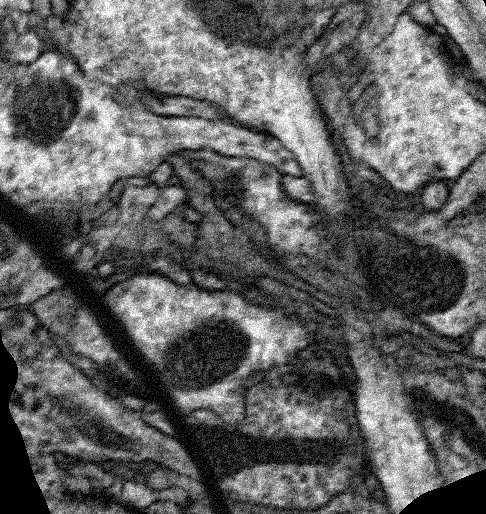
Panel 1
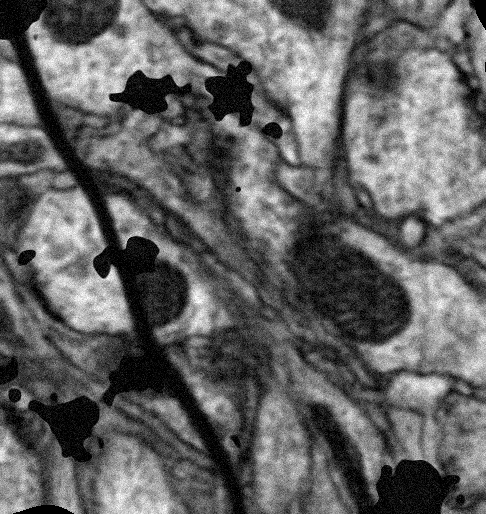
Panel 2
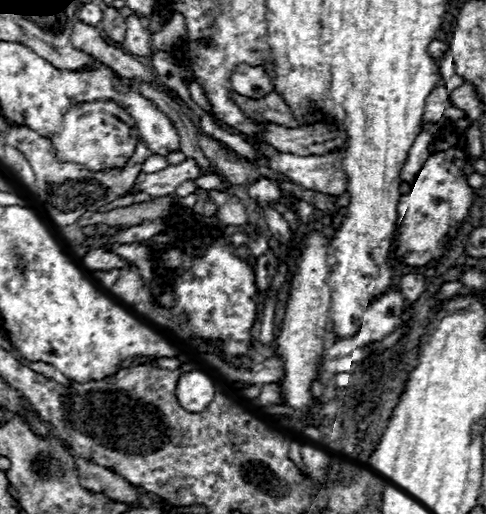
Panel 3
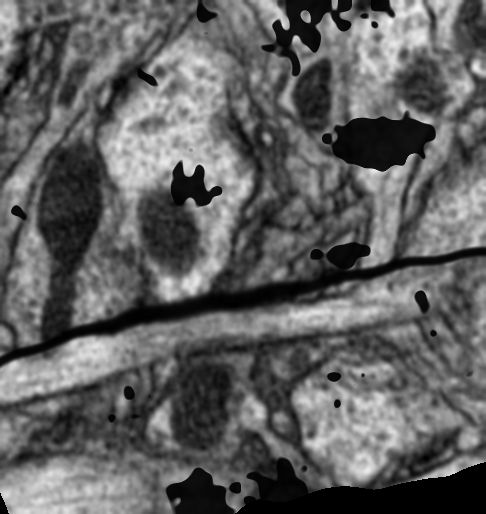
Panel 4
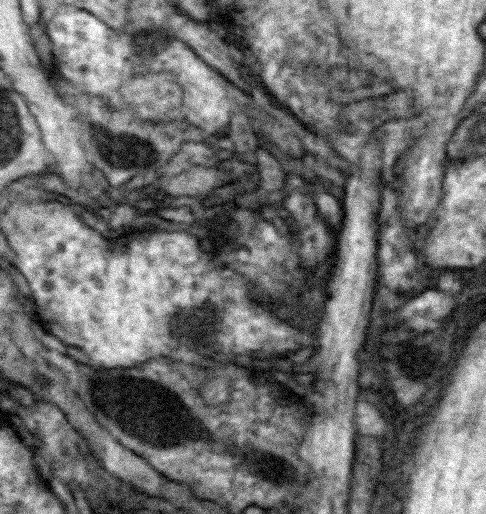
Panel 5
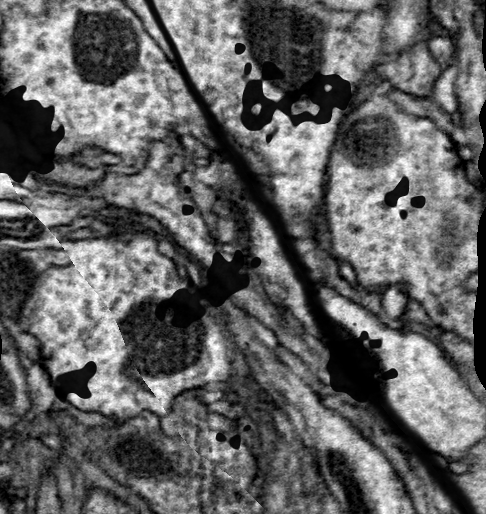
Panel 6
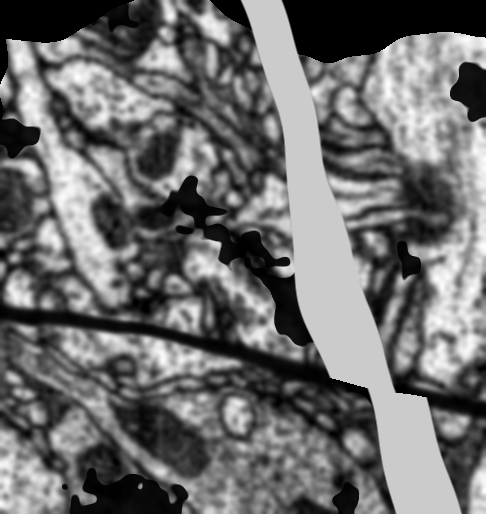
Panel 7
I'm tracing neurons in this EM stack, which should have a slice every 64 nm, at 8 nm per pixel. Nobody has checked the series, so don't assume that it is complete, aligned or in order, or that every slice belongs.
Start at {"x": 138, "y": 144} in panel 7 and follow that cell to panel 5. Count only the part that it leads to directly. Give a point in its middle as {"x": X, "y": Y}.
{"x": 156, "y": 93}

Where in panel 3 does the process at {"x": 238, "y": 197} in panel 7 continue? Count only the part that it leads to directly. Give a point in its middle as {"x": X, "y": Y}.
{"x": 157, "y": 162}

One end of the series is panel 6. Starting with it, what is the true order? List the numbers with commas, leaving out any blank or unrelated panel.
6, 2, 1, 4, 5, 3, 7

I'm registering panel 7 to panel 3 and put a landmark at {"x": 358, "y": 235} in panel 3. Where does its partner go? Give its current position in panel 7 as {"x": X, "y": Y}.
{"x": 464, "y": 260}

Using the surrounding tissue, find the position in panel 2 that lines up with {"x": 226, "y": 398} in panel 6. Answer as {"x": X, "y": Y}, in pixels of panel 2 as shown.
{"x": 209, "y": 353}

